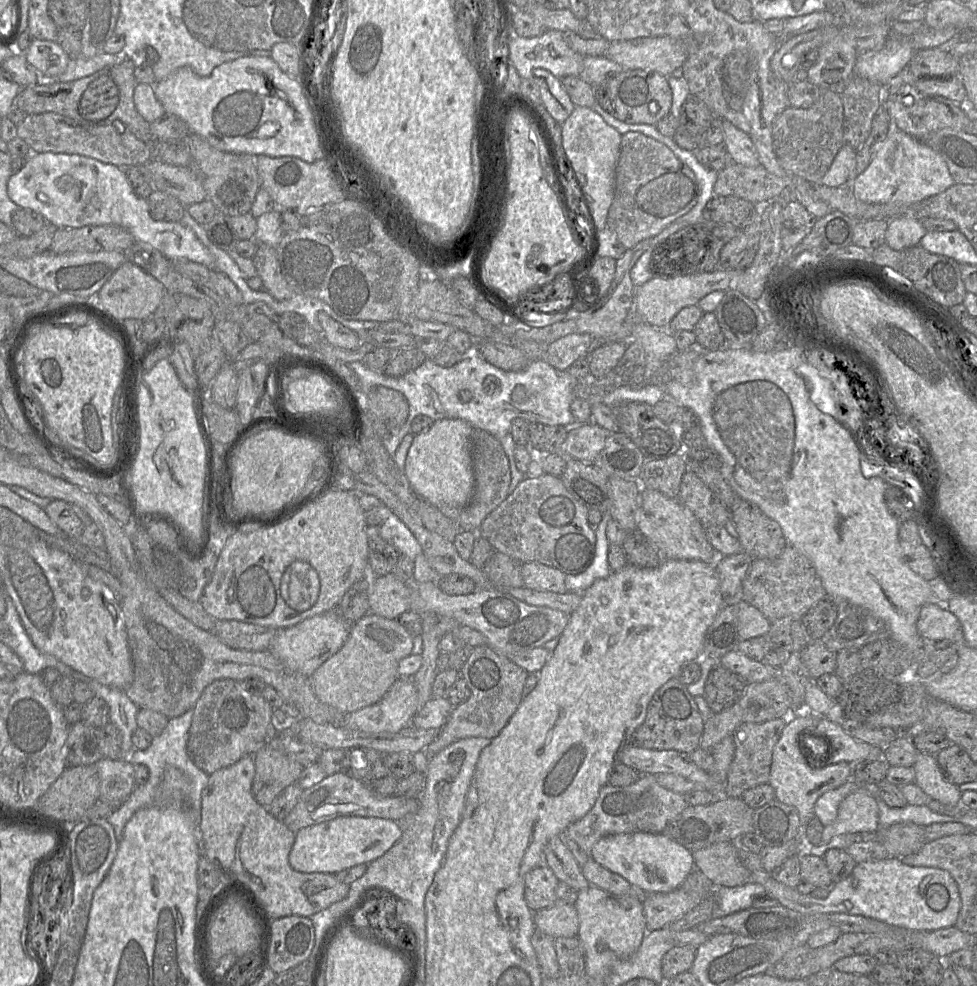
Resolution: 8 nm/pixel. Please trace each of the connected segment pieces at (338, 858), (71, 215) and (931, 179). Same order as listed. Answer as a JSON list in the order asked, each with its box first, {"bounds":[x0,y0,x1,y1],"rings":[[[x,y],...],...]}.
[{"bounds":[289,815,403,874],"rings":[[[352,815],[338,817],[300,829],[289,853],[290,866],[302,873],[336,874],[344,869],[369,864],[384,855],[403,835],[398,822]]]},{"bounds":[7,153,214,268],"rings":[[[32,153],[7,182],[9,198],[20,208],[41,214],[56,229],[113,225],[127,230],[135,242],[150,245],[169,260],[189,260],[214,268],[214,258],[182,222],[151,218],[147,199],[137,196],[124,168],[64,153]]]},{"bounds":[854,128,954,205],"rings":[[[894,128],[868,167],[854,180],[854,196],[873,204],[917,205],[954,184],[944,159],[921,140]]]}]

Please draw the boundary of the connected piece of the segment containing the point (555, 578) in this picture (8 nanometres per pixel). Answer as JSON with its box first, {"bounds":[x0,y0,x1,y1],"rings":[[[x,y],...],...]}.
{"bounds":[521,561,566,593],"rings":[[[529,561],[522,564],[521,576],[524,586],[538,591],[566,593],[565,574],[555,567],[538,561]]]}

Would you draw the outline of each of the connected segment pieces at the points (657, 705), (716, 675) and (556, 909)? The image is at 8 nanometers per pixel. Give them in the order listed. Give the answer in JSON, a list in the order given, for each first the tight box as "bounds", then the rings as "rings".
[{"bounds":[630,677,704,754],"rings":[[[673,677],[652,696],[644,722],[632,733],[630,742],[640,748],[675,750],[690,754],[700,746],[704,719],[685,684]]]},{"bounds":[705,664,747,713],"rings":[[[719,664],[708,674],[705,683],[705,700],[714,713],[722,712],[744,695],[747,684],[741,675]]]},{"bounds":[534,899,579,938],"rings":[[[557,899],[547,908],[534,912],[535,927],[552,938],[578,935],[579,918],[574,904]]]}]

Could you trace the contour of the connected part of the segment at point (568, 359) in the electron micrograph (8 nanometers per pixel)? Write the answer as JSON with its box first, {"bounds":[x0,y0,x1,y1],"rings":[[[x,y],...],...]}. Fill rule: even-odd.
{"bounds":[543,333,596,371],"rings":[[[587,333],[569,334],[557,339],[546,347],[543,360],[558,370],[567,371],[574,362],[590,353],[590,346],[596,338]]]}

